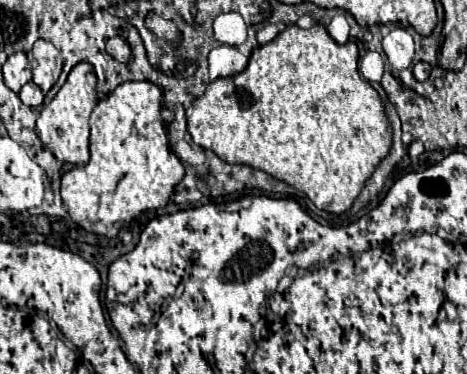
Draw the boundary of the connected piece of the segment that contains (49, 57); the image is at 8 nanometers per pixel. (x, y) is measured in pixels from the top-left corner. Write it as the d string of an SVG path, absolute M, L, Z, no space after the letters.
M39 39L35 41L31 55L33 55L33 83L37 83L41 91L47 93L61 75L59 51L53 47L53 43Z

